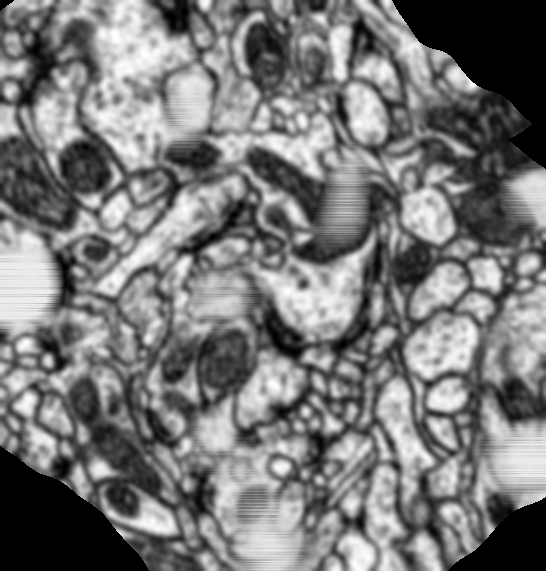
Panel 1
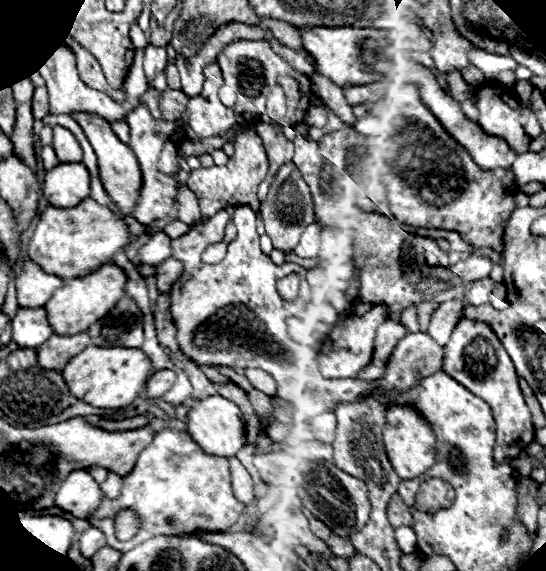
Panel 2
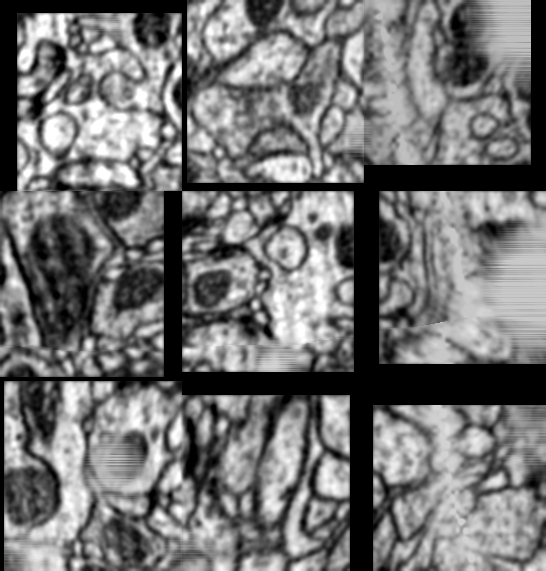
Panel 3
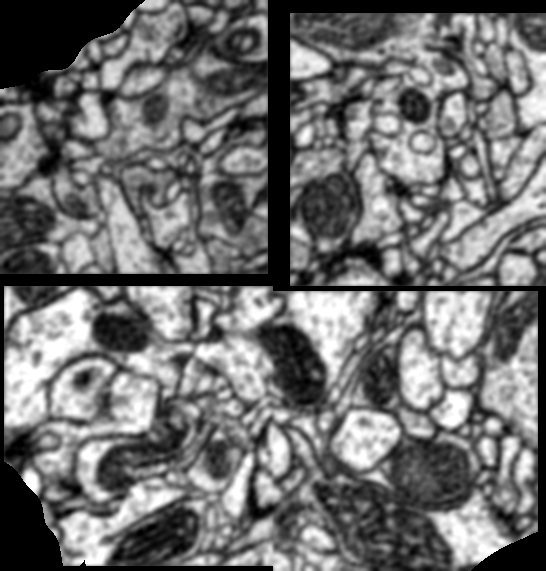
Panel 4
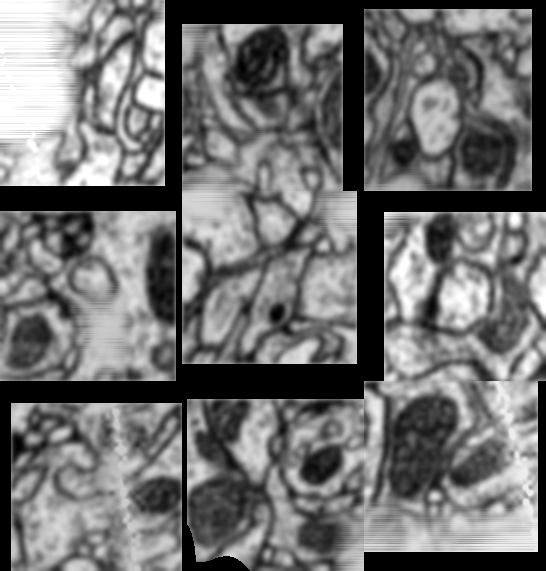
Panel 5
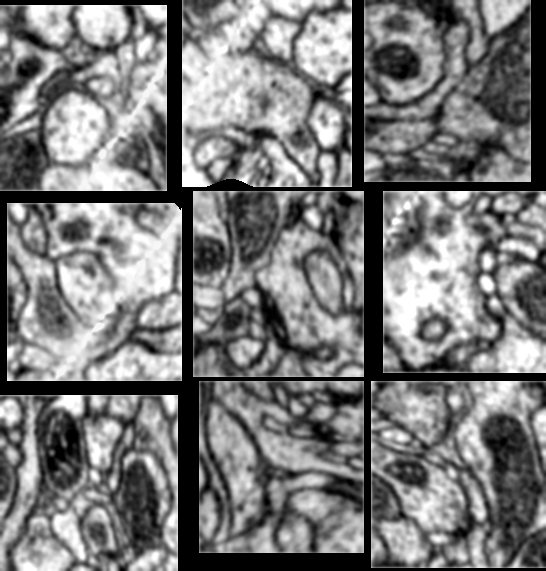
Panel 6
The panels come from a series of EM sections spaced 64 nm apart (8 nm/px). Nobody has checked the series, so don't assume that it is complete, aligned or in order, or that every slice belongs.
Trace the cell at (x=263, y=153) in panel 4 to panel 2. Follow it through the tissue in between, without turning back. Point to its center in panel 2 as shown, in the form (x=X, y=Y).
(x=278, y=148)

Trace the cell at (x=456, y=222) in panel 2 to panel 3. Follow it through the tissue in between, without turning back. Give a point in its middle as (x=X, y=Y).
(x=56, y=246)

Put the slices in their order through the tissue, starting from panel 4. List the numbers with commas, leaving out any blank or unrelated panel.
4, 1, 6, 2, 5, 3

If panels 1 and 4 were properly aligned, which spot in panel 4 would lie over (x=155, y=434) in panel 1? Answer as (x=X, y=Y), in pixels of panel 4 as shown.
(x=243, y=120)

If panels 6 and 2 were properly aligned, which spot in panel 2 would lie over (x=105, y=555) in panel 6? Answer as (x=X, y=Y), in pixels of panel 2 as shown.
(x=261, y=450)

